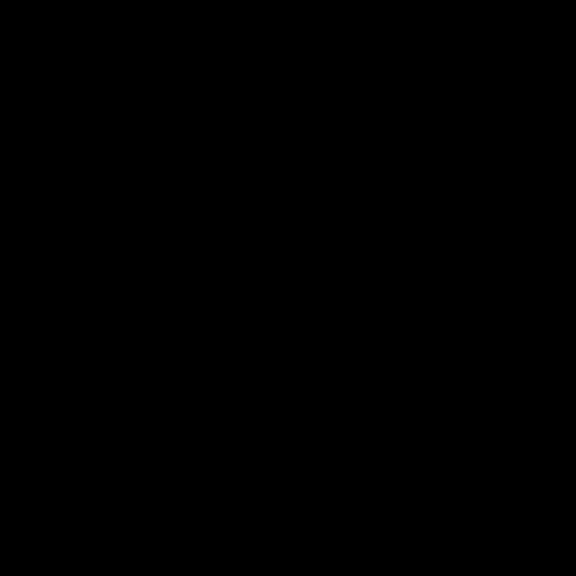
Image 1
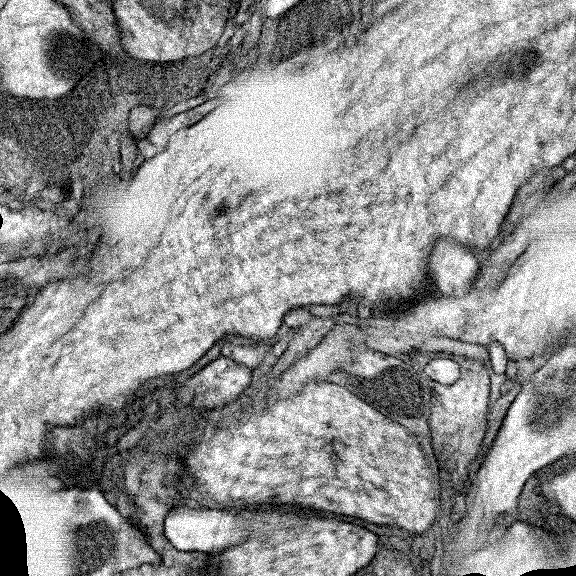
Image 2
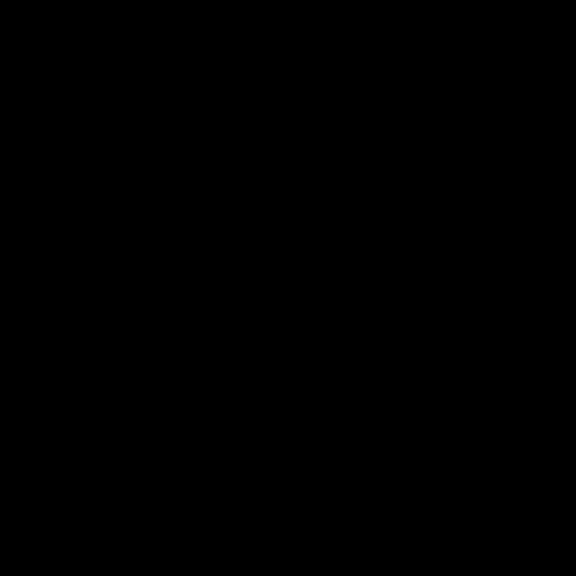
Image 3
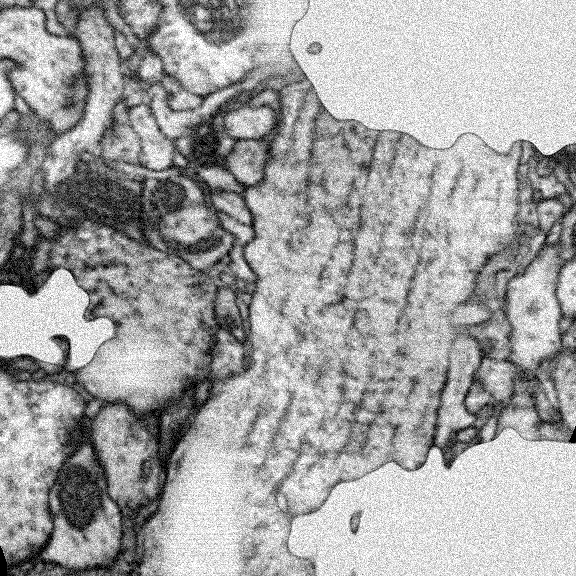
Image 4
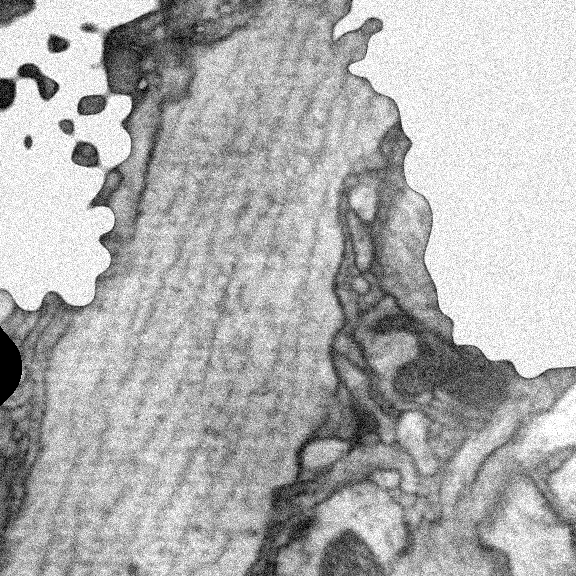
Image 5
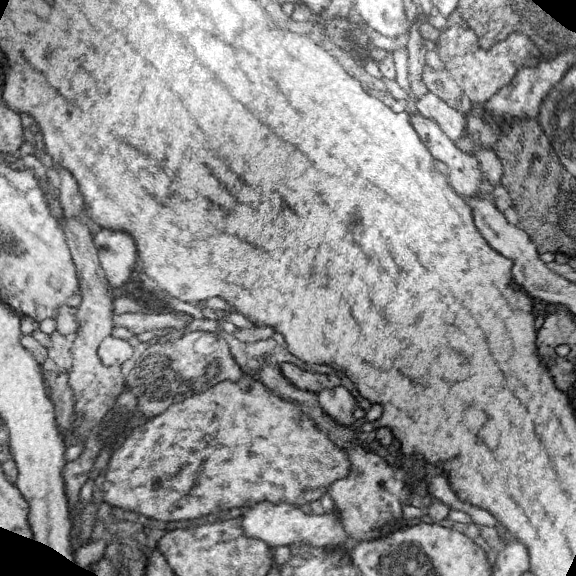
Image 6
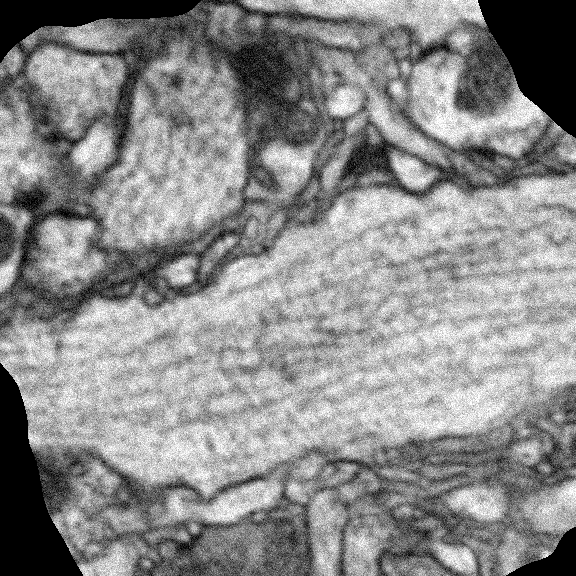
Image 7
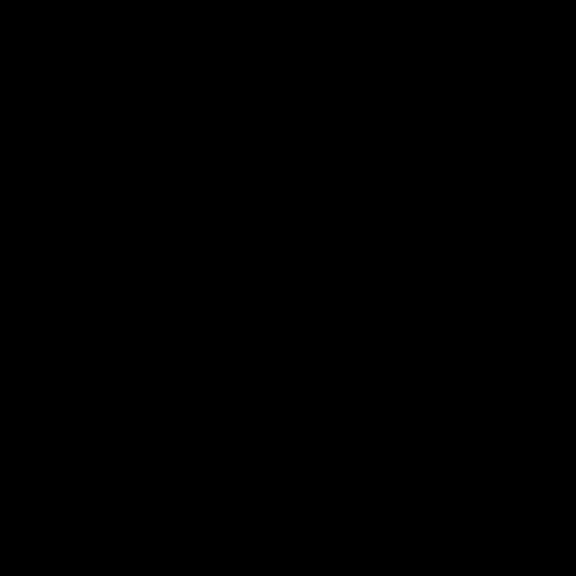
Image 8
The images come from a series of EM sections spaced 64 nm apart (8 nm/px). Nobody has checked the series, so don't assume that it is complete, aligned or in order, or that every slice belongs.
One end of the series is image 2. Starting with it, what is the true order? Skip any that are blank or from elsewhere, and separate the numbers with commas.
2, 6, 7, 5, 4

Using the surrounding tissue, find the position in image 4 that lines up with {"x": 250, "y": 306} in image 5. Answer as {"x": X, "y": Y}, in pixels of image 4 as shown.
{"x": 338, "y": 275}

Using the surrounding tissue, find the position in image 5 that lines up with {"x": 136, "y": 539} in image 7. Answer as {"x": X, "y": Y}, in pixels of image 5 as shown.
{"x": 163, "y": 17}

